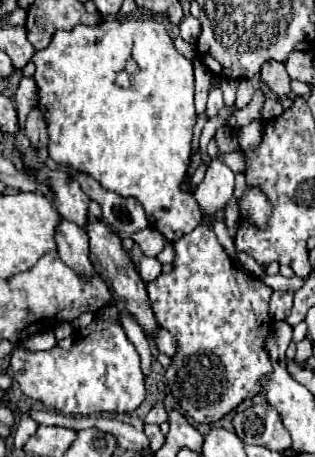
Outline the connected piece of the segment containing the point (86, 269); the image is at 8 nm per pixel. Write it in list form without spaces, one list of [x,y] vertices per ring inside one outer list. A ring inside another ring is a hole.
[[[62,220],[56,230],[58,254],[66,266],[70,266],[78,276],[92,276],[94,268],[88,260],[88,234],[74,222]]]

